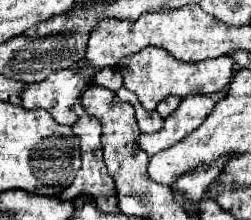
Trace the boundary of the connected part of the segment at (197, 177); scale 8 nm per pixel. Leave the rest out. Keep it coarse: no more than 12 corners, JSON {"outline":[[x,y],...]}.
{"outline":[[224,161],[210,169],[194,169],[178,177],[174,189],[182,189],[188,197],[202,197],[210,181],[218,175]]}

